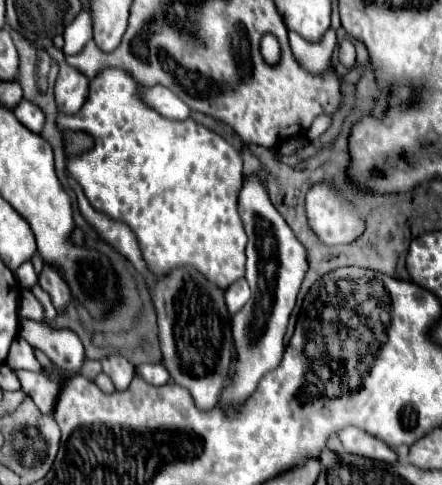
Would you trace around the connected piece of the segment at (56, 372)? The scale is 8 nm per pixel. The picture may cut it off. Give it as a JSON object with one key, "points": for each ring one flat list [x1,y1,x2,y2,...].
{"points":[[21,319,19,335,21,335,29,345,41,349,41,351,49,357,49,361,51,361,51,367,43,367,41,373,33,373,35,379,37,379,35,385,41,385,43,389,47,389,47,391,51,391,51,393,27,393,27,395,35,401,35,405,37,405,43,413,53,413,53,405,55,405,55,399,57,399,57,395,59,395,59,391,61,391,61,383,67,381,67,379,71,379,71,377,75,377,75,375,81,371,81,367,83,367,83,361,85,361,83,343,81,343,79,337,77,337,73,331,69,331,69,329,59,329,59,331,55,331,55,329,51,329,49,325,43,325,41,321,29,321,29,319]]}

